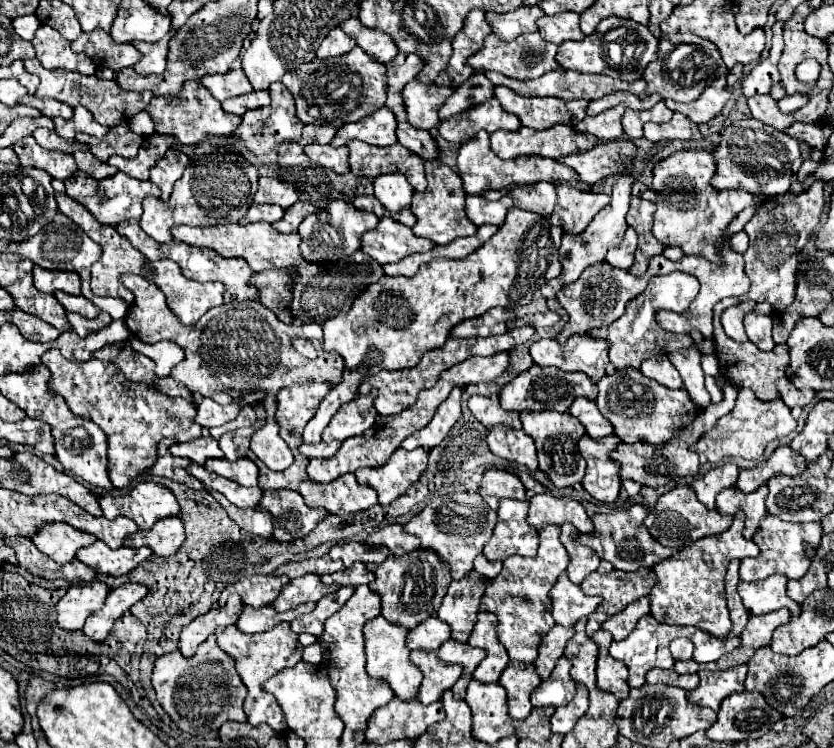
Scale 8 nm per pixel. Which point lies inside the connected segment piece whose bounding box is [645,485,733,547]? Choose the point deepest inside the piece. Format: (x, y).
(678, 517)

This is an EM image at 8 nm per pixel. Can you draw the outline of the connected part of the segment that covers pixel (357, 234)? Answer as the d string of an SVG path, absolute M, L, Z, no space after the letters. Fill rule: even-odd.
M331 201L325 209L319 213L313 213L305 217L305 221L299 225L297 233L301 235L301 255L309 263L337 263L341 261L341 249L345 255L355 253L361 247L361 235L373 227L377 227L379 219L369 211L359 211L347 201Z

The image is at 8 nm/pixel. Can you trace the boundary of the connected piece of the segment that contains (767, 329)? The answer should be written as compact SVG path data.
M757 303L755 309L745 315L745 331L749 339L761 349L761 351L771 351L775 347L773 337L771 337L771 321L773 321L773 307L769 303Z

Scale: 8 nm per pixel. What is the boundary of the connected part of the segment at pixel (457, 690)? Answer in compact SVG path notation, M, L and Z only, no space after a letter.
M445 641L445 645L441 645L441 649L437 651L437 657L447 661L447 663L459 663L463 665L463 675L459 677L459 681L453 685L453 697L455 699L463 699L465 697L465 689L469 685L469 681L473 679L473 669L483 661L485 651L471 647L469 643L457 643L457 641Z

